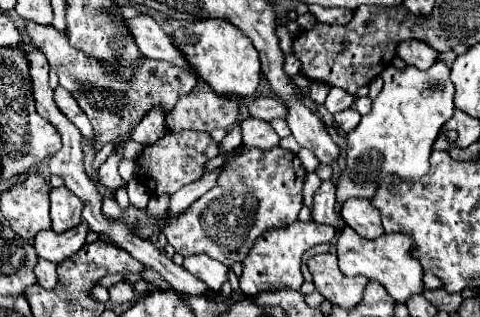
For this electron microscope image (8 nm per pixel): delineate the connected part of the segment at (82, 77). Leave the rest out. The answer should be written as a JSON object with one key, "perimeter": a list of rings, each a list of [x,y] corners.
{"perimeter":[[[28,22],[26,32],[30,34],[32,44],[46,54],[50,68],[54,68],[58,74],[60,86],[64,86],[76,98],[78,106],[84,110],[84,114],[92,122],[94,132],[96,132],[96,138],[92,144],[96,150],[100,150],[106,142],[126,142],[132,128],[140,122],[140,118],[152,106],[160,104],[164,108],[164,112],[172,110],[176,100],[182,94],[188,94],[198,82],[190,72],[176,68],[170,62],[158,62],[158,60],[150,60],[150,58],[146,58],[142,62],[142,66],[136,70],[132,80],[120,82],[98,60],[86,58],[80,50],[70,48],[68,38],[64,34],[60,34],[54,26],[40,26],[40,24]]]}

